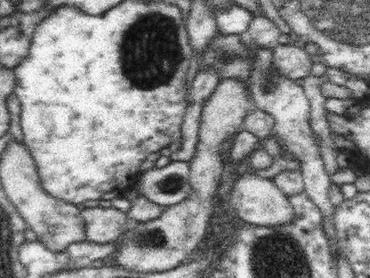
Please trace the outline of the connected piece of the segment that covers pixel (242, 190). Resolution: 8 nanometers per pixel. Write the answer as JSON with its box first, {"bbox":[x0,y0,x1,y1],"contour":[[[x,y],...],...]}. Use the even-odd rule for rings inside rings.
{"bbox":[227,173,293,226],"contour":[[[252,173],[234,180],[227,204],[246,225],[279,226],[293,220],[293,207],[275,181]]]}

